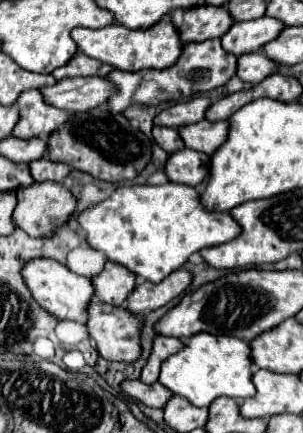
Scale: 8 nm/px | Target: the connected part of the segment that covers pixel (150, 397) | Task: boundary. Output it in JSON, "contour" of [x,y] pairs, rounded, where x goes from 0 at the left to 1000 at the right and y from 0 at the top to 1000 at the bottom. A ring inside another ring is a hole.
{"contour":[[[403,880],[396,885],[403,908],[416,908],[422,917],[488,935],[488,940],[535,940],[554,917],[568,917],[561,903],[541,903],[541,894],[528,894],[528,885],[502,885],[502,889],[475,889],[462,880]]]}

